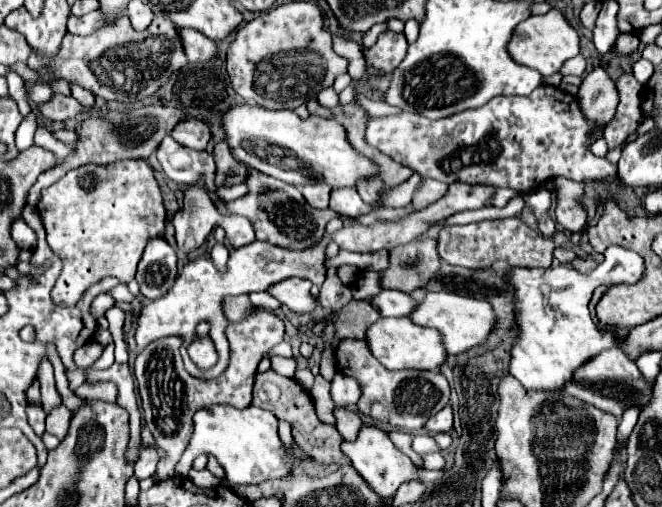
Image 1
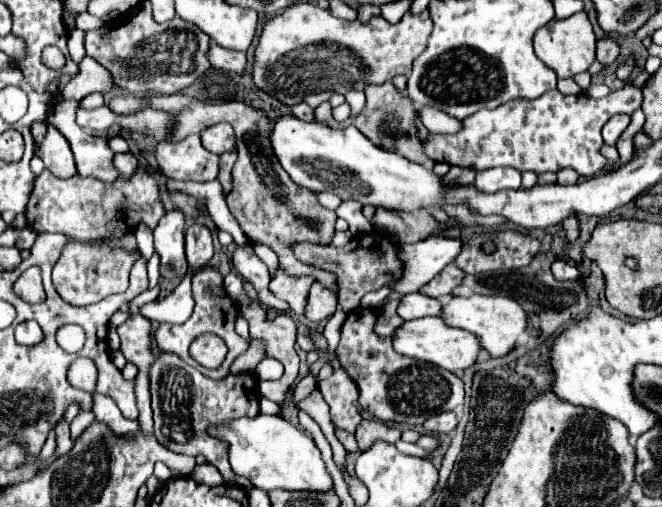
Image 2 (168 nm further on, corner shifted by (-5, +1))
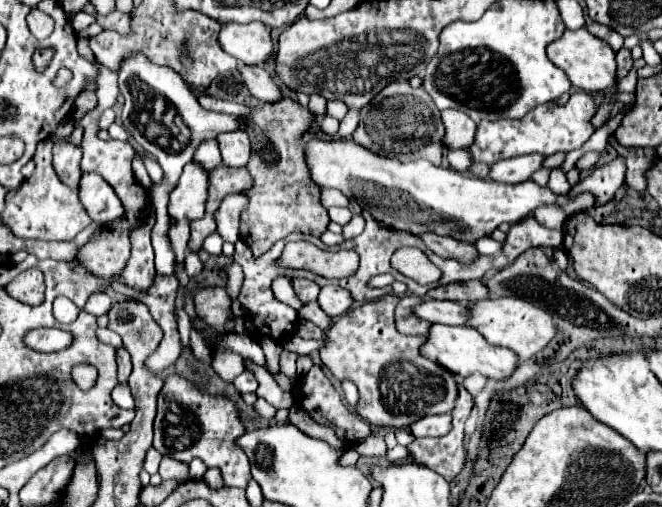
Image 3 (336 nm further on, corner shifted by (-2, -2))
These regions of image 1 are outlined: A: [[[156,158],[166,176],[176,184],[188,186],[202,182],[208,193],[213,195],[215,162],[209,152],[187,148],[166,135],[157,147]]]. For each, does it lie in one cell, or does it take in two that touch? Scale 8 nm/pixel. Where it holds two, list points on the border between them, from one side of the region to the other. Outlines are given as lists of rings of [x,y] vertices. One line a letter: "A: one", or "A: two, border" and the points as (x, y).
A: one

